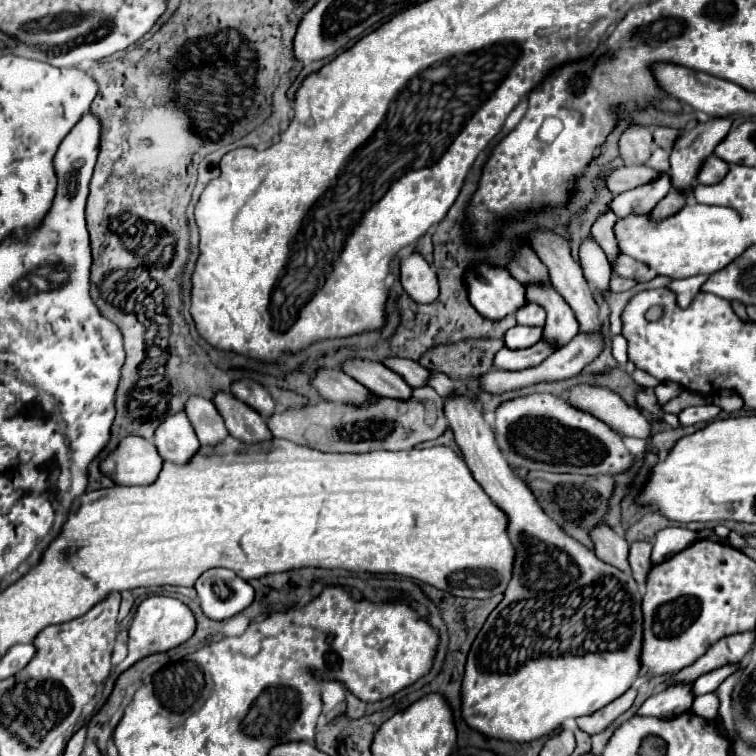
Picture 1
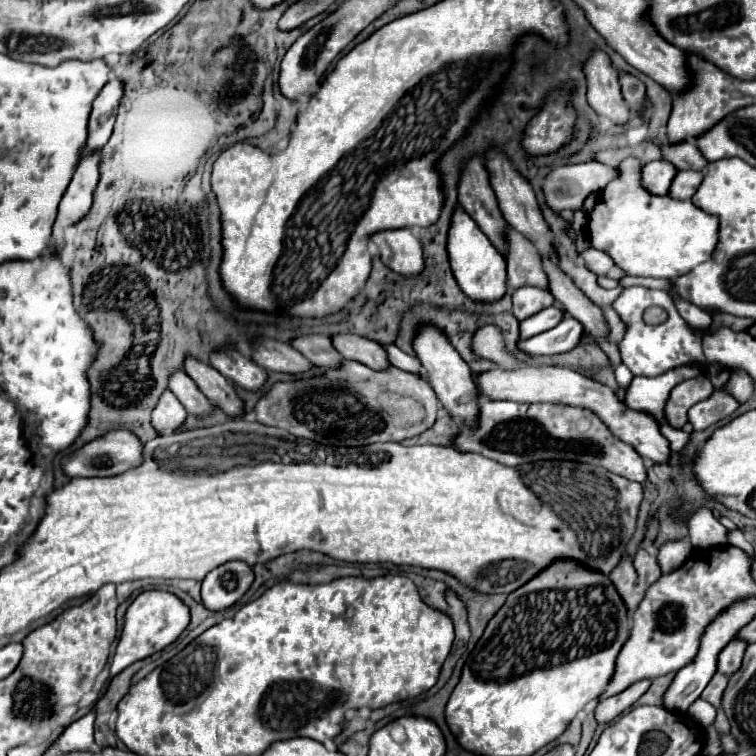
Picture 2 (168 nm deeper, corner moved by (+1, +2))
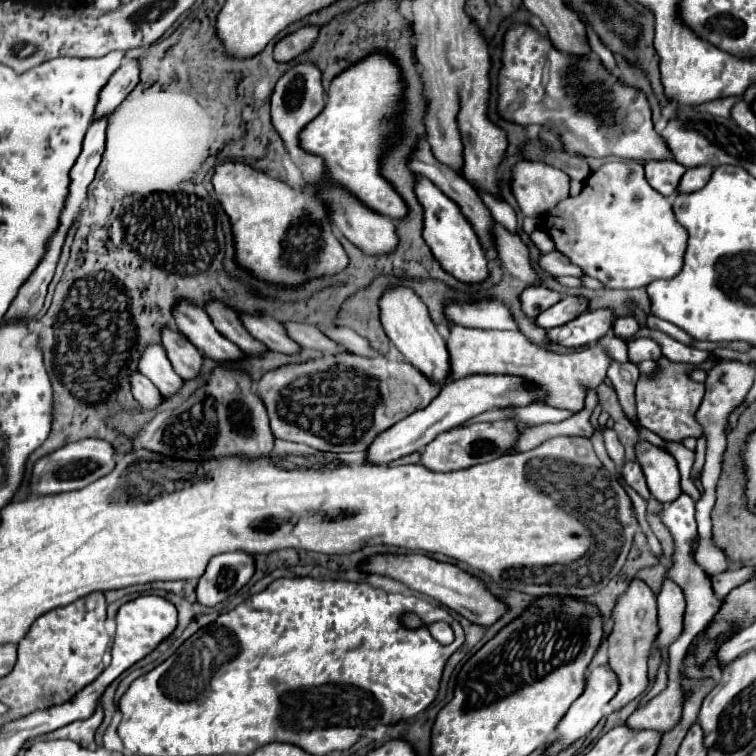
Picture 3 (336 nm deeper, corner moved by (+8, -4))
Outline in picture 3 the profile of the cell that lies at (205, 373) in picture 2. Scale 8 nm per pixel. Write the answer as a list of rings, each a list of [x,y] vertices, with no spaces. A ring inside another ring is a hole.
[[[163,326],[161,328],[161,344],[173,364],[173,370],[183,380],[191,380],[199,374],[203,356],[181,332],[173,330],[171,326]]]

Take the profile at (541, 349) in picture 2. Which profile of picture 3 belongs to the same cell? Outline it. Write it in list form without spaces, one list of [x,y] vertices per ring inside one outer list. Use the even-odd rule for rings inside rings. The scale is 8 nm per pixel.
[[[611,308],[587,310],[567,324],[551,328],[549,338],[557,344],[579,348],[579,346],[591,344],[591,342],[599,340],[601,336],[605,336],[607,332],[611,332],[613,320],[615,320],[615,314]]]

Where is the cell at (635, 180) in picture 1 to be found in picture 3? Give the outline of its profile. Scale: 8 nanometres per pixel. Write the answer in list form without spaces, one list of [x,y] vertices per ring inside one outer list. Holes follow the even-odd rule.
[[[521,160],[511,168],[511,192],[525,216],[539,218],[547,212],[547,208],[551,208],[551,204],[569,196],[569,176],[559,168],[551,168],[549,164]]]

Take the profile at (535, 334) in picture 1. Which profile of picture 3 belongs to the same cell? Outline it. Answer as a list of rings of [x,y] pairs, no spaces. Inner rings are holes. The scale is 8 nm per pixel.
[[[567,296],[563,298],[561,302],[557,302],[555,306],[547,308],[545,312],[541,312],[537,316],[537,324],[551,330],[555,326],[563,326],[567,322],[571,322],[573,318],[577,318],[579,314],[583,314],[589,306],[589,300],[587,298],[581,298],[581,296]]]

